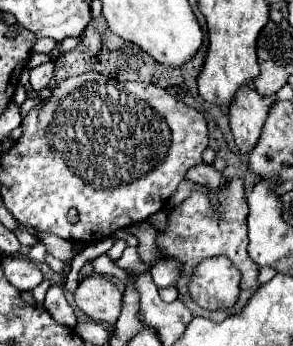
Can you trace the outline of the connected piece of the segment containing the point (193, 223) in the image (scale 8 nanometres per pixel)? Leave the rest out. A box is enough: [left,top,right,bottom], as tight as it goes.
[158,179,258,315]

